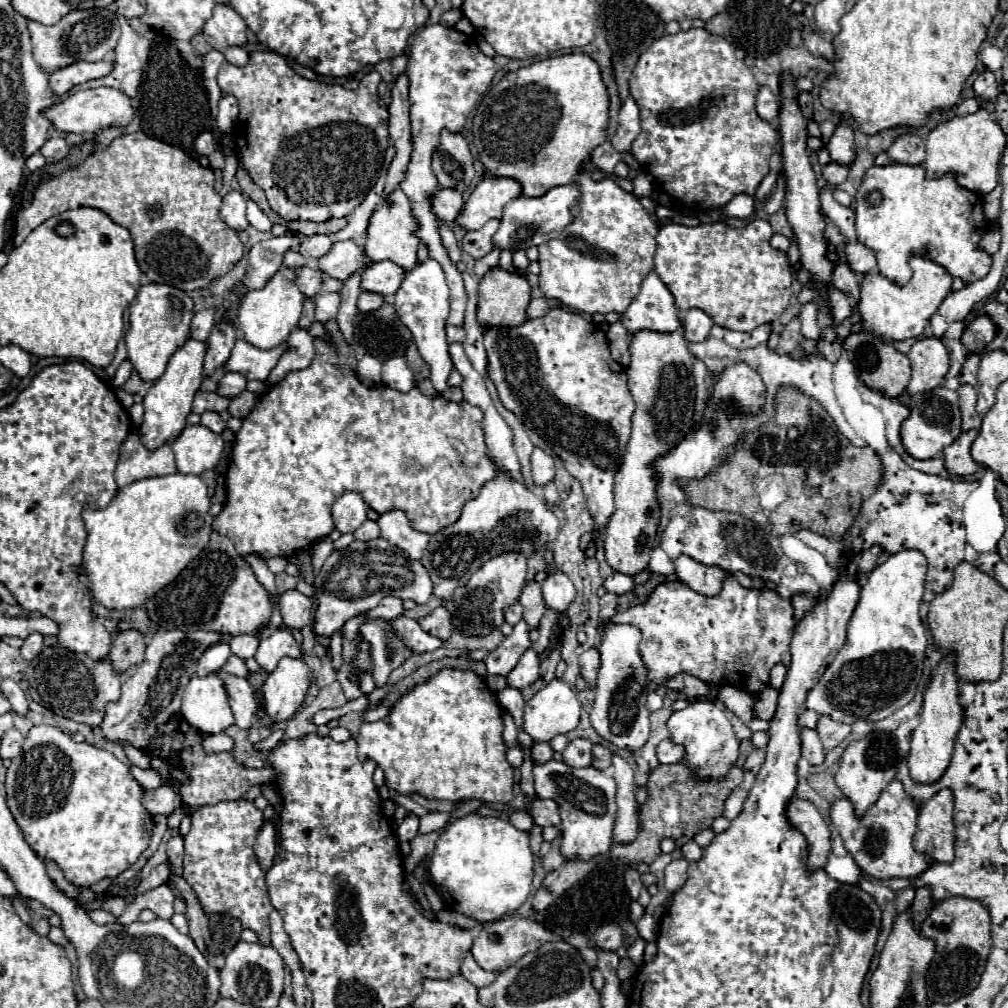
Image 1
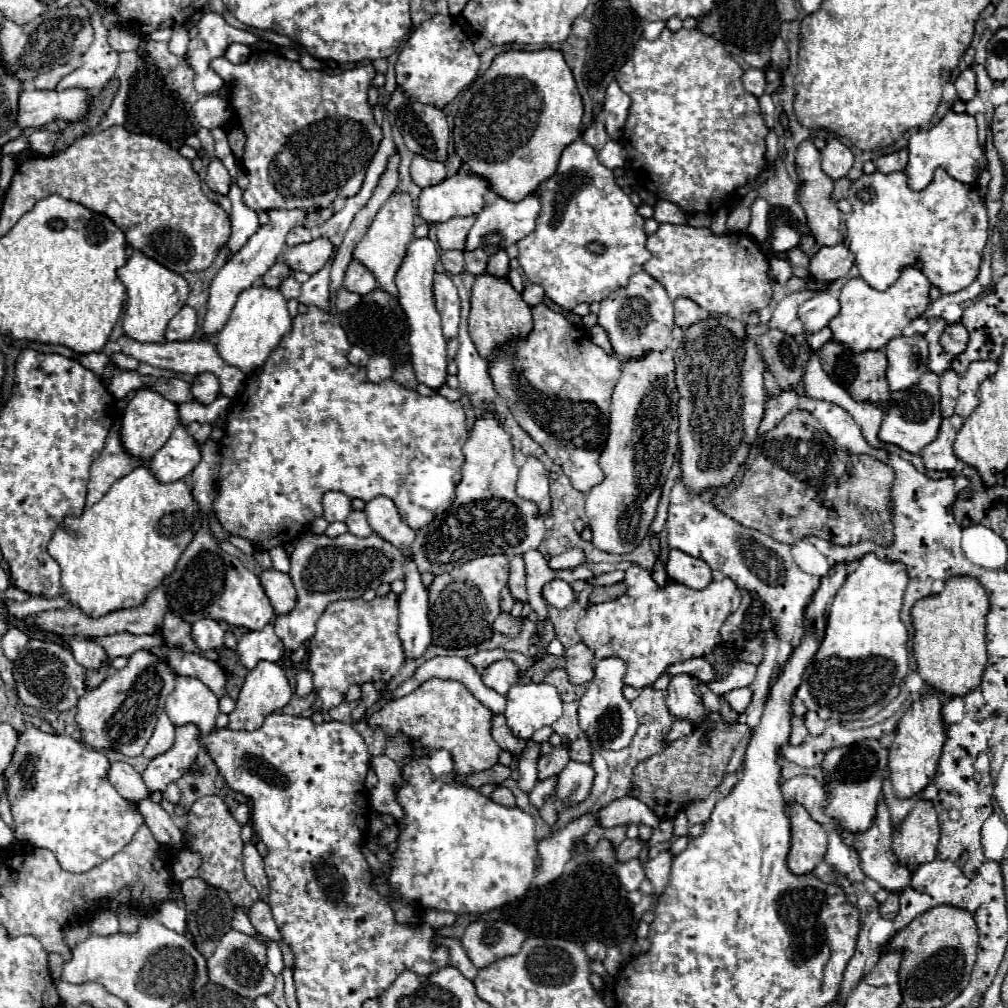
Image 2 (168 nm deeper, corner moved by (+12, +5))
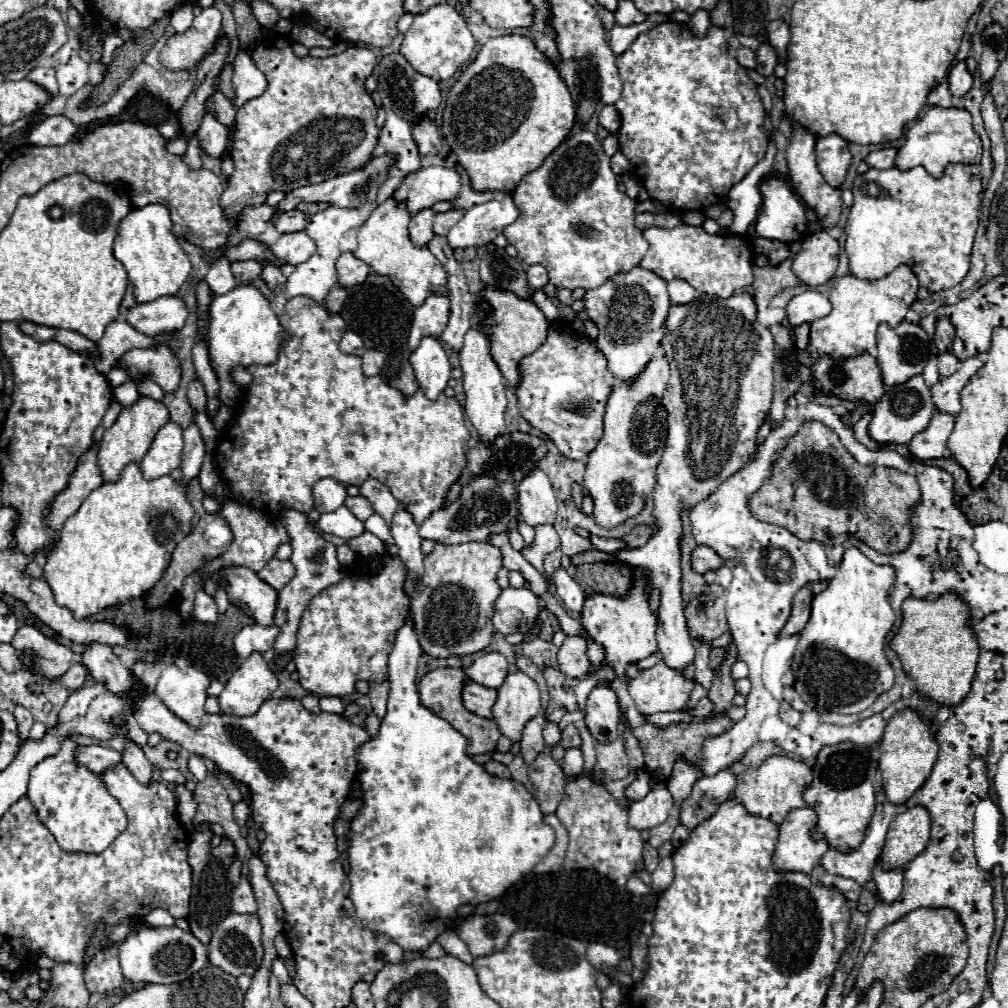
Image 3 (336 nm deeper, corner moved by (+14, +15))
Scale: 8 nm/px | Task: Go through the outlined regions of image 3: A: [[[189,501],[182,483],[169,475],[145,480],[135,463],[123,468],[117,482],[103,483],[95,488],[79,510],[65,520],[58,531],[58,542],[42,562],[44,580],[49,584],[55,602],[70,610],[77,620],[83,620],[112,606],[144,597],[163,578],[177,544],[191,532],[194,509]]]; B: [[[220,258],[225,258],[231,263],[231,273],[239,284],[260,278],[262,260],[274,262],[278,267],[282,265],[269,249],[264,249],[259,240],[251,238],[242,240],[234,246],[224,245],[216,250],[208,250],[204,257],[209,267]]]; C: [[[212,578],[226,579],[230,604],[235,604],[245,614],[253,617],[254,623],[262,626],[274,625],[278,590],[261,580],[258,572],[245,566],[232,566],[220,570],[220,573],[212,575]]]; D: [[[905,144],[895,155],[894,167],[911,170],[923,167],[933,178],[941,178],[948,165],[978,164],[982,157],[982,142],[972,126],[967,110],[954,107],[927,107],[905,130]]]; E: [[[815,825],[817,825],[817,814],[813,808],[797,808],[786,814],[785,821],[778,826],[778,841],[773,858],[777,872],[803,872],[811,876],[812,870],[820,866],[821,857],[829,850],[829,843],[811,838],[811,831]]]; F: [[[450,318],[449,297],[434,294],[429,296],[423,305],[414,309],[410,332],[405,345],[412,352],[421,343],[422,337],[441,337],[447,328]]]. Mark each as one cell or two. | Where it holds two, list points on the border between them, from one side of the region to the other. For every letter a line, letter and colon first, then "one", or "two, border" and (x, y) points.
A: one
B: two, border (231, 263), (247, 259), (254, 259), (259, 263)
C: one
D: one
E: one
F: one

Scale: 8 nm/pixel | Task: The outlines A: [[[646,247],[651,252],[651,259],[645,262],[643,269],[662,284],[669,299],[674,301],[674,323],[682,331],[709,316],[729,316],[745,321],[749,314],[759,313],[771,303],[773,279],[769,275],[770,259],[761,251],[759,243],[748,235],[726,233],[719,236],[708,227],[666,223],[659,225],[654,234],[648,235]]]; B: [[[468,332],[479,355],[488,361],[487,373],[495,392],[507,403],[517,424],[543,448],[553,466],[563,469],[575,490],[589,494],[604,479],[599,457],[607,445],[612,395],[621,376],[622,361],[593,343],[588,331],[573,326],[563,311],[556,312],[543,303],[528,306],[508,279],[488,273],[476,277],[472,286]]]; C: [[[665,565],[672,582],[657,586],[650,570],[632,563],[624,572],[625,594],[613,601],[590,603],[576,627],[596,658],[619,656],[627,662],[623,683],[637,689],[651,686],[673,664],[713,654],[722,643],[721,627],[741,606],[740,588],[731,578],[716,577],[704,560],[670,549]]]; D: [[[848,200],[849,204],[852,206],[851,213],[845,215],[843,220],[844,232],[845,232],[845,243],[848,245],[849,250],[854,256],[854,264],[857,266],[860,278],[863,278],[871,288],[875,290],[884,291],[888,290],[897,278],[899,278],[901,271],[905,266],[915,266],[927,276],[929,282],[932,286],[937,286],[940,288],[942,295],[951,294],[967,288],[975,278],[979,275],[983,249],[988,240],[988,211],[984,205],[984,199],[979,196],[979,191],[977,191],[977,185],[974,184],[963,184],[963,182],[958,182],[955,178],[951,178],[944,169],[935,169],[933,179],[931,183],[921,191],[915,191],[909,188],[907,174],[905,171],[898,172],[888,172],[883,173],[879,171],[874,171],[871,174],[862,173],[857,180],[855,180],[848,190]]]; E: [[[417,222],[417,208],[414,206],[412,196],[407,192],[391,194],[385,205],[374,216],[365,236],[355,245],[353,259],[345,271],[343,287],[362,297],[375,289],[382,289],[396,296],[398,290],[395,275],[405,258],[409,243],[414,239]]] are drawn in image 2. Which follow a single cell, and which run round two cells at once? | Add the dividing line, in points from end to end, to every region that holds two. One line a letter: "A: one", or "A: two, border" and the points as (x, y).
A: two, border (673, 300), (680, 296), (688, 297), (709, 315)
B: two, border (531, 307), (530, 330), (523, 336), (506, 339), (487, 360)
C: two, border (716, 577), (701, 589), (694, 589), (684, 583), (672, 581)
D: one
E: two, border (353, 259), (360, 261), (369, 270), (380, 288)

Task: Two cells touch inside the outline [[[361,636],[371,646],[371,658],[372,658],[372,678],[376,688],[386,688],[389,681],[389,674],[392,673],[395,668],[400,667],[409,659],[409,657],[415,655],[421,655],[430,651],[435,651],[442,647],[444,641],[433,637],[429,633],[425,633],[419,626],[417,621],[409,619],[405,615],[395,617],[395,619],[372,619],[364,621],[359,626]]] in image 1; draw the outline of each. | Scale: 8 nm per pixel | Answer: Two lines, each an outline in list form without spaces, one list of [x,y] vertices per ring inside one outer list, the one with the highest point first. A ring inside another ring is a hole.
[[[405,615],[395,617],[395,619],[388,620],[388,622],[395,635],[403,640],[403,644],[415,655],[435,651],[442,647],[444,641],[425,633],[417,621],[409,619]]]
[[[372,619],[359,626],[361,636],[371,646],[372,678],[376,688],[386,688],[389,674],[413,656],[413,652],[403,644],[392,631],[388,620]]]

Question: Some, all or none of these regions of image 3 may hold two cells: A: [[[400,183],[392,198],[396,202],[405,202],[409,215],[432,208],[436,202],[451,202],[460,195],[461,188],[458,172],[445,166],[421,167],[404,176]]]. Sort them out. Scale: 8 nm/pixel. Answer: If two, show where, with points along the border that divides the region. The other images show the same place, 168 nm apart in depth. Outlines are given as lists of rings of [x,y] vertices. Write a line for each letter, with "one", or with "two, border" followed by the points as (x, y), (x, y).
A: one

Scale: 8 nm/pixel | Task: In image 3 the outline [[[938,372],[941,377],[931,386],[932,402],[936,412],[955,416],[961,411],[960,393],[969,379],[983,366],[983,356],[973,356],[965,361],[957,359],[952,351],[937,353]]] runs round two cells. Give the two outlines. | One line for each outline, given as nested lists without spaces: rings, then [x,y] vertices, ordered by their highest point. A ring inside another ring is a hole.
[[[952,351],[937,353],[937,360],[938,372],[941,377],[951,376],[962,365],[962,361],[957,359]]]
[[[973,356],[962,361],[957,372],[949,377],[939,377],[937,384],[931,386],[932,402],[936,412],[944,412],[955,416],[961,411],[960,393],[969,379],[983,366],[983,356]]]

